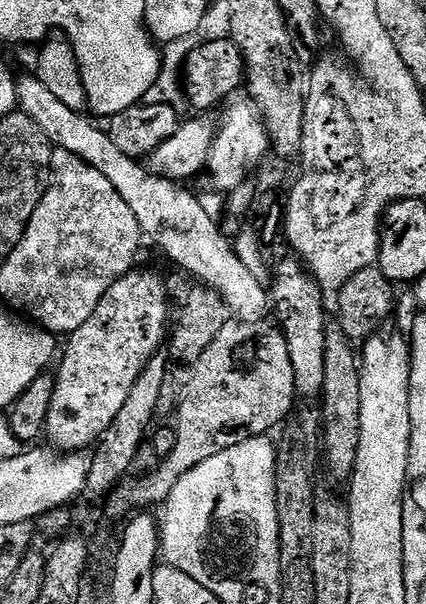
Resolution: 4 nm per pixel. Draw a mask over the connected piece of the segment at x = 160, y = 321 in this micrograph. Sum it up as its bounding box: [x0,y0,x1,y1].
[46,269,170,452]

